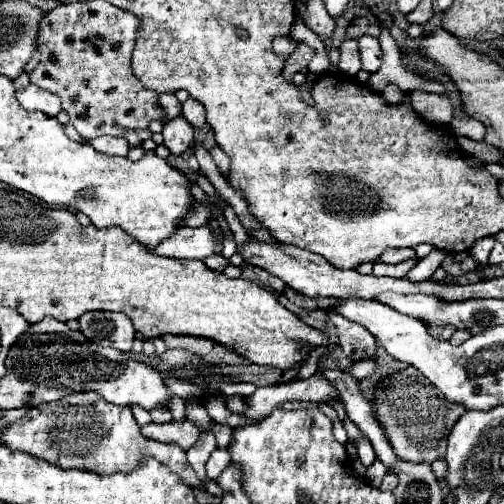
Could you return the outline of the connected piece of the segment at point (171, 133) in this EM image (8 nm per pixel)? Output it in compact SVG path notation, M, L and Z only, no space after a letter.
M182 116L168 120L164 124L162 134L164 134L164 146L172 154L186 152L190 148L190 144L194 142L194 128L190 128L190 124Z

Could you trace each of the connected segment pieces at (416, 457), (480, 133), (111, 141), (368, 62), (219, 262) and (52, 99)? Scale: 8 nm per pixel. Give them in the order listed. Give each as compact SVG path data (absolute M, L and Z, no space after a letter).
M416 378L416 382L420 384L392 384L388 380L380 382L382 386L376 386L374 390L374 400L372 400L372 408L380 420L380 424L386 430L386 436L390 440L390 446L394 448L394 454L400 460L410 460L410 462L434 462L438 458L444 458L446 454L446 436L450 434L452 426L456 424L456 420L462 416L464 406L462 404L454 404L448 402L444 396L438 394L438 390L432 384L426 384L424 378Z
M454 118L452 120L452 128L454 128L454 132L458 136L470 136L475 141L484 141L486 128L480 121L474 120L474 118Z
M107 135L90 139L88 142L96 151L108 156L126 157L129 149L129 145L124 138L116 138Z
M362 36L362 38L358 38L358 46L360 46L362 68L368 72L376 72L382 64L382 48L380 48L378 38Z
M214 254L214 256L208 256L208 258L204 260L204 264L206 264L208 268L216 270L216 272L224 272L224 268L230 264L230 260L224 258L222 254Z
M30 84L24 90L18 90L18 102L26 108L26 110L42 110L48 116L56 116L62 106L58 96L54 96L52 92L46 92L34 84Z

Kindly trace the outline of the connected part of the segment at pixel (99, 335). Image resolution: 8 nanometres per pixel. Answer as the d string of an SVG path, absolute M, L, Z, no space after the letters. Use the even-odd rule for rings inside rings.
M86 312L78 318L80 332L94 340L94 344L110 346L120 352L132 350L134 326L130 318L122 312Z

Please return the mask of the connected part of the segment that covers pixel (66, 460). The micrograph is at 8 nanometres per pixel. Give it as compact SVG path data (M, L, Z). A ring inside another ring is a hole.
M98 392L68 394L58 402L40 404L28 410L24 418L8 426L2 440L6 446L10 446L10 450L22 450L26 454L58 464L60 468L86 468L102 474L130 472L134 464L138 464L144 456L152 456L168 466L174 474L178 474L184 484L204 486L204 482L188 464L186 452L182 448L142 436L130 406L114 406L106 402ZM88 442L92 444L84 446Z

